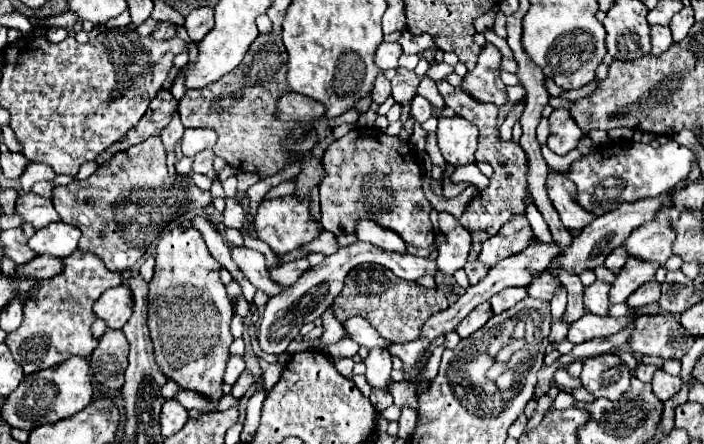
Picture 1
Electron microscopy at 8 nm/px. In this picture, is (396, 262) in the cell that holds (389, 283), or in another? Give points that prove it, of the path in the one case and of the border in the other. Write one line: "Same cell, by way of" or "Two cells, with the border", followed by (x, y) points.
Two cells, with the border (332, 305), (344, 288), (344, 279), (347, 277), (347, 274), (352, 269), (363, 264), (378, 264), (386, 269), (390, 269), (396, 277), (415, 281)

